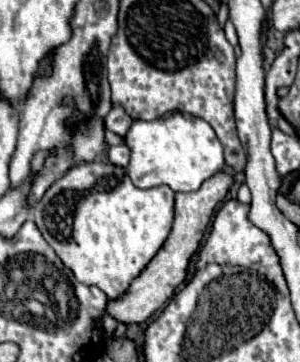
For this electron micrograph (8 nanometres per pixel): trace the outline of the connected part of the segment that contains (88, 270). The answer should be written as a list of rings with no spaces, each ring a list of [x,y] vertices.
[[[83,161],[71,167],[59,181],[55,181],[47,189],[41,201],[33,205],[29,219],[37,225],[43,239],[53,247],[63,265],[67,265],[81,283],[95,285],[109,299],[117,299],[127,291],[129,283],[147,267],[147,263],[165,243],[173,223],[173,197],[175,193],[167,185],[137,189],[123,167],[103,161]]]

